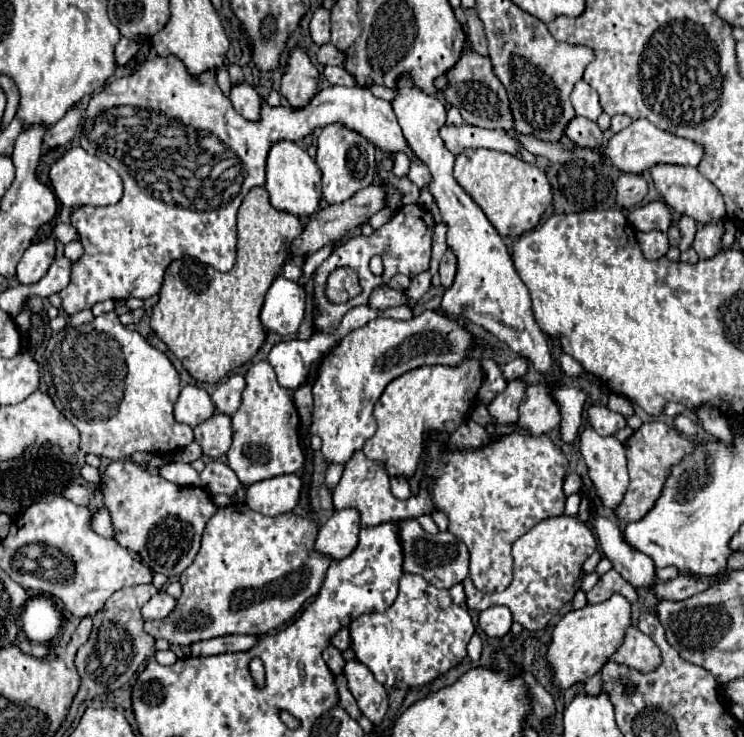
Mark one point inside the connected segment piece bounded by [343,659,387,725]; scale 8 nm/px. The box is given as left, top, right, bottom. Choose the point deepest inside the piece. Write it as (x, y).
(371, 696)

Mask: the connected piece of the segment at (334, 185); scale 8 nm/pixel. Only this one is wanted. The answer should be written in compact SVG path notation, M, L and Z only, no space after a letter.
M335 123L321 131L317 137L317 157L315 163L321 169L321 195L331 203L347 201L353 193L373 183L375 177L375 151L377 147L369 143L359 133Z

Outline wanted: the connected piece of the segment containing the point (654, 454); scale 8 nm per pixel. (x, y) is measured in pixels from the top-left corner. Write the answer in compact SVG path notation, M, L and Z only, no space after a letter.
M651 421L643 423L633 435L625 441L625 453L627 453L627 467L629 467L629 489L625 491L625 497L621 499L621 505L617 505L615 515L623 521L639 521L643 519L655 505L655 501L661 497L661 489L665 487L669 469L677 465L677 461L683 461L689 453L693 453L695 443L669 427L663 421Z

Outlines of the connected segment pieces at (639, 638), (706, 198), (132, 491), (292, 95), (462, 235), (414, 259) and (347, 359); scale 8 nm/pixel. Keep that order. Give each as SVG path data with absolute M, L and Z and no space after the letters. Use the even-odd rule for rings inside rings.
M629 627L623 645L617 649L617 653L611 657L615 663L625 663L637 671L653 671L659 667L661 657L657 645L651 641L651 637L643 635L637 627Z
M655 165L649 169L655 181L657 191L663 195L665 203L675 209L681 215L693 217L697 223L719 223L725 219L725 203L719 193L719 189L707 181L695 167L683 167L683 165Z
M113 461L105 467L101 483L99 483L99 493L103 495L103 503L109 509L113 531L119 545L129 549L131 553L141 555L143 563L149 565L153 573L163 573L167 577L181 575L195 559L199 545L201 545L201 535L205 529L205 523L215 515L217 507L211 499L211 495L201 489L201 487L179 487L167 479L163 479L159 473L147 471L143 465L135 461Z
M293 47L287 57L287 65L281 79L281 95L291 107L303 107L317 93L319 71L301 47Z
M399 81L393 109L407 143L411 145L415 155L431 169L433 181L429 185L429 191L435 197L443 221L449 227L447 245L455 251L459 259L455 283L445 291L441 299L443 313L465 317L475 325L485 327L503 343L507 343L511 351L531 359L537 371L541 371L545 377L551 377L553 359L545 335L533 317L529 291L519 279L501 235L453 177L455 157L447 151L442 139L439 139L439 127L445 125L445 107L437 97L429 97L419 91L411 81Z
M403 205L399 211L395 211L395 215L383 227L379 227L377 231L373 231L373 235L369 235L369 237L365 237L365 235L353 237L347 243L343 243L337 249L333 249L333 253L321 263L321 267L315 271L315 277L313 277L313 285L315 285L313 299L315 299L317 311L319 311L315 315L315 319L313 319L315 331L319 331L319 333L335 331L339 327L343 315L349 309L353 309L357 305L367 305L371 291L375 287L387 287L387 283L389 283L389 279L393 275L403 273L407 277L415 277L417 273L427 271L429 269L429 263L431 263L433 227L435 227L433 215L427 209L421 209L419 205ZM375 255L381 255L383 257L383 273L381 275L373 275L371 269L369 269L369 261ZM341 265L349 265L359 275L359 283L361 283L363 291L357 297L349 299L347 303L331 305L331 301L325 297L325 279L327 279L329 271L333 271L335 267L341 267Z
M423 311L421 315L413 317L411 321L393 321L377 317L369 321L369 325L363 325L361 329L351 331L345 335L337 347L333 347L325 357L321 359L321 365L317 369L317 379L313 383L313 413L311 413L311 435L319 435L323 441L321 453L327 463L347 463L351 455L359 449L363 449L365 441L375 433L375 417L373 417L373 405L381 397L387 383L391 383L395 377L421 367L421 365L459 365L469 349L471 349L473 337L469 331L465 331L461 325L451 321L445 315L439 315L435 311Z

